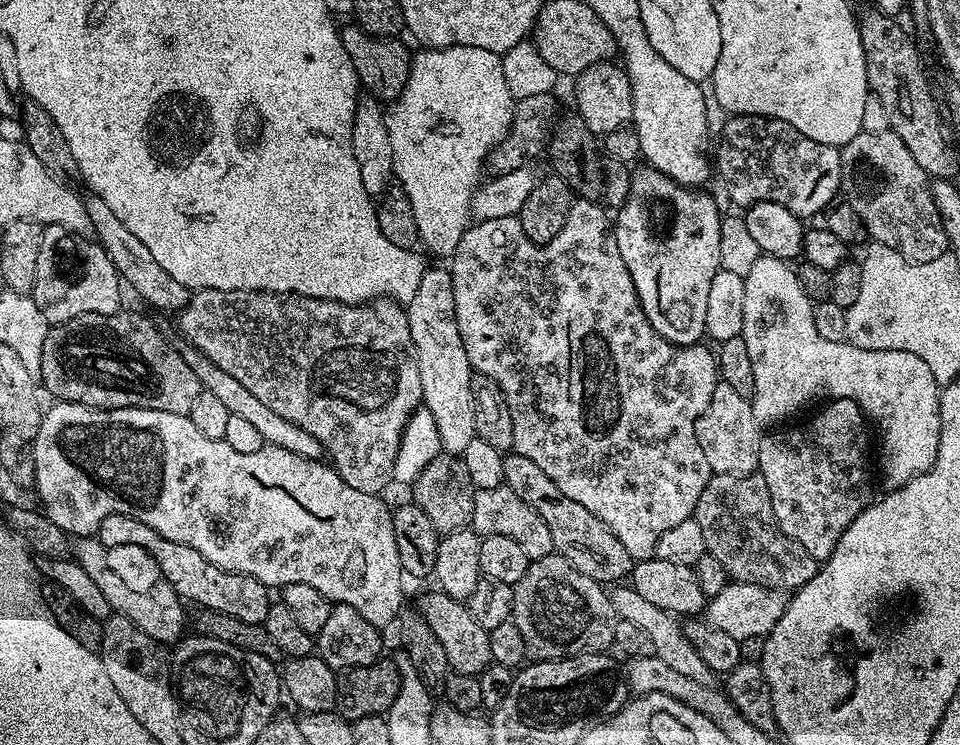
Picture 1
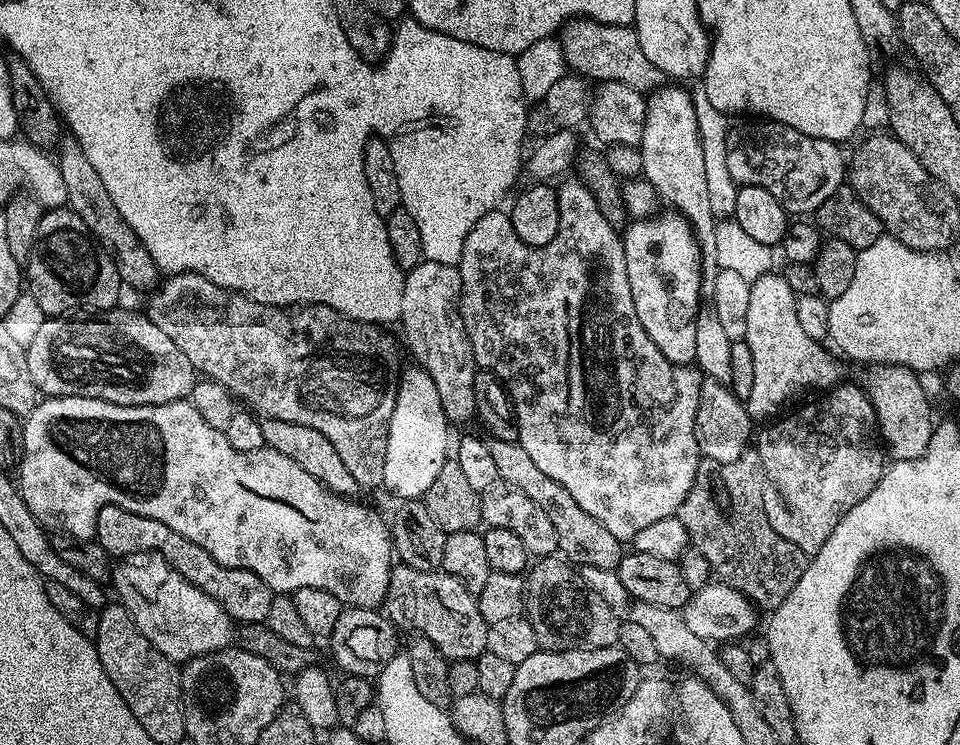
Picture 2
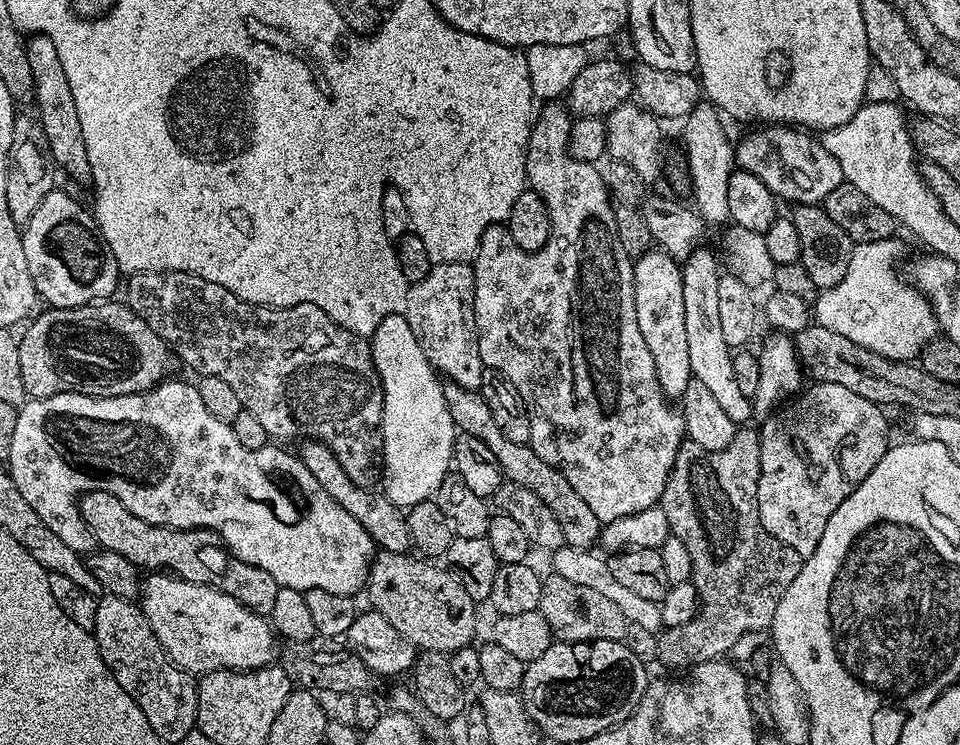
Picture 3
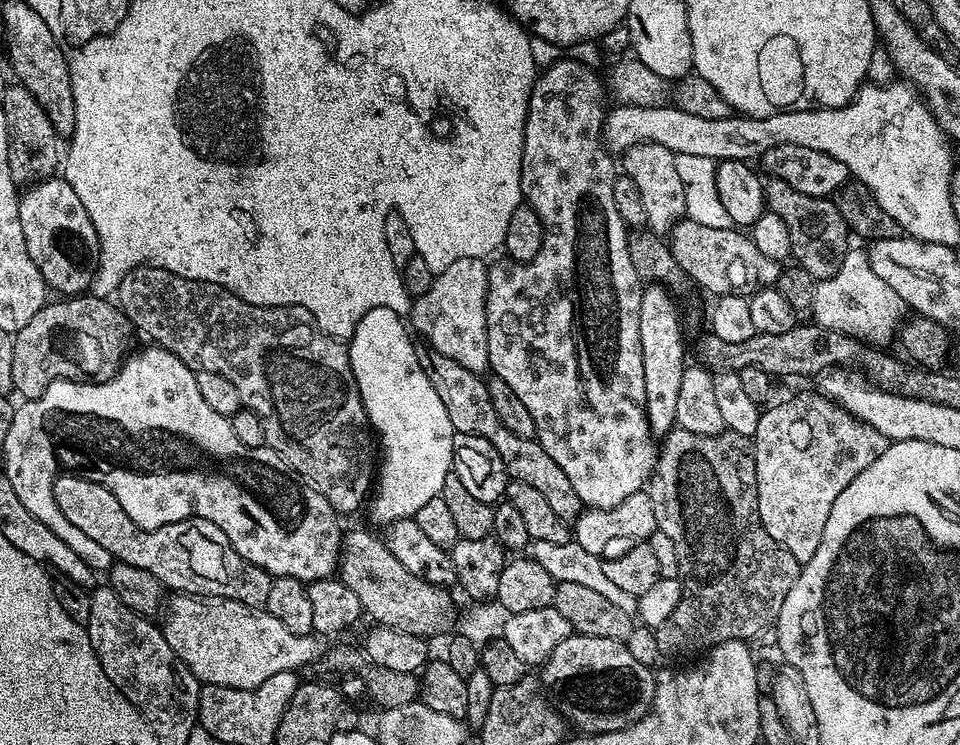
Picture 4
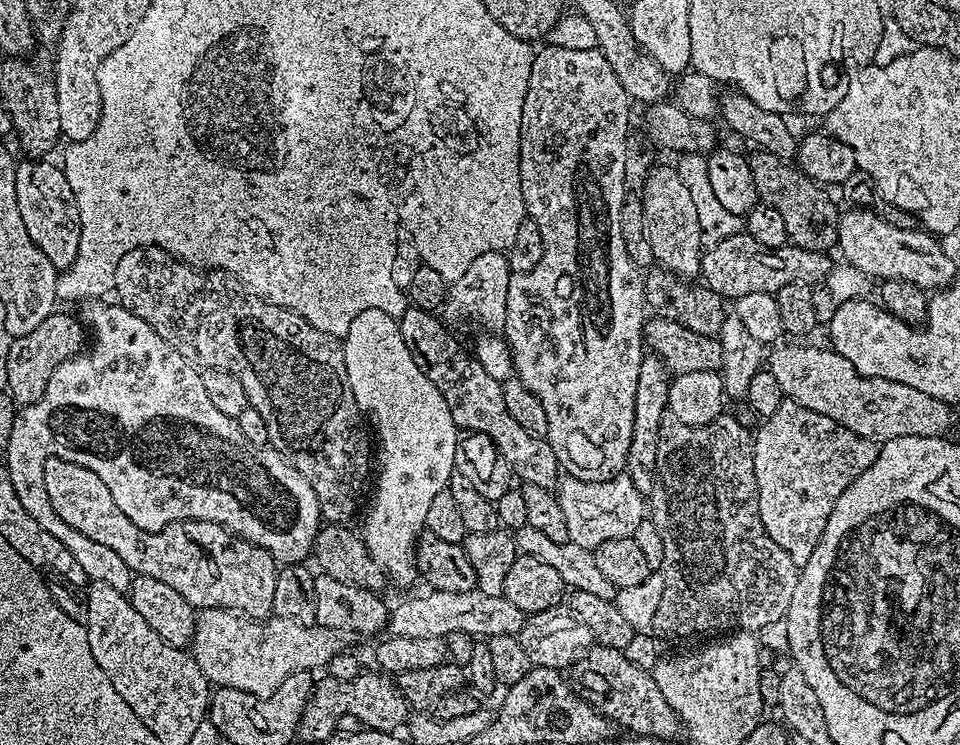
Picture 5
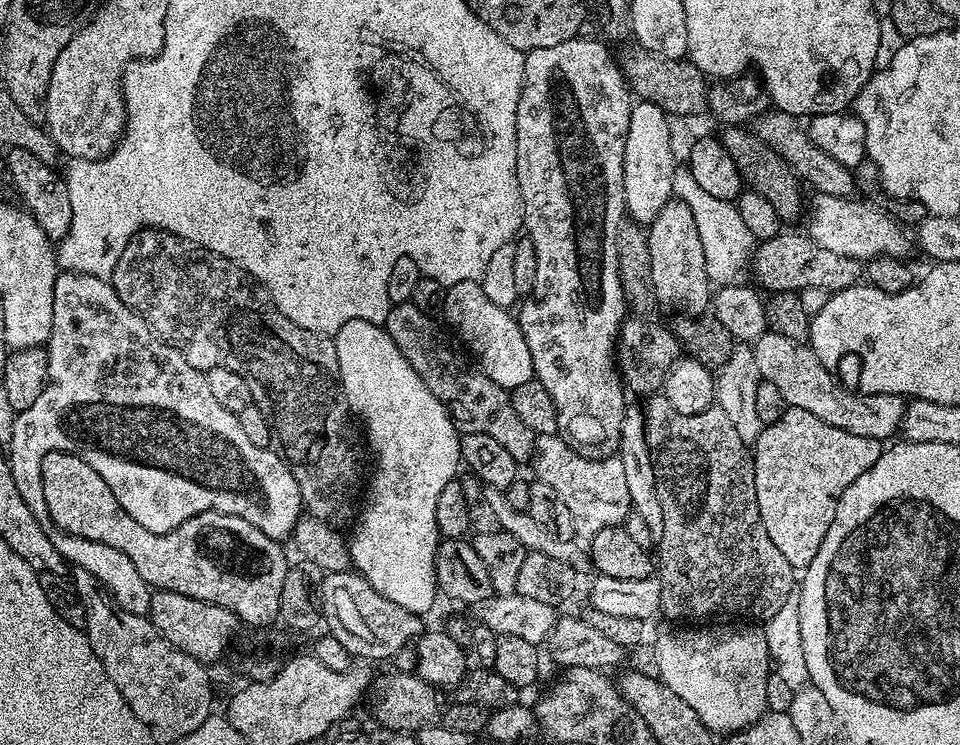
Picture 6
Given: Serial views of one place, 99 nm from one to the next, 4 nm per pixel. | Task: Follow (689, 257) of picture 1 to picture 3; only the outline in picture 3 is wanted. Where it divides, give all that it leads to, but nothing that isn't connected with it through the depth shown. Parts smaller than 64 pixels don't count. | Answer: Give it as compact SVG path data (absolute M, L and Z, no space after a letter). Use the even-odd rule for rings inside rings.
M649 250L635 257L632 273L638 330L642 330L642 338L646 338L646 347L650 349L650 358L654 358L654 368L664 395L679 398L692 381L680 264L663 250Z

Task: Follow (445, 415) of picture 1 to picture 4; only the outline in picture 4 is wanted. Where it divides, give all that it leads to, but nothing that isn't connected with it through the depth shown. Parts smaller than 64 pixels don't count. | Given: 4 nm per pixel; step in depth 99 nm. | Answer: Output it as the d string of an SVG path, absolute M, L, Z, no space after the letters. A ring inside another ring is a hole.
M458 258L446 270L435 273L430 290L412 301L411 327L421 332L423 339L438 354L454 358L458 366L481 374L489 371L486 342L486 294L489 265L481 258Z

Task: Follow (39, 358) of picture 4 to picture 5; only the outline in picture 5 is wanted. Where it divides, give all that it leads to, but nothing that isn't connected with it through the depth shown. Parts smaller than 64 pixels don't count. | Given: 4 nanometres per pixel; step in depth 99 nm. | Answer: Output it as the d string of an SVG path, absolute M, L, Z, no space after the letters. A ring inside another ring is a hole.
M53 310L41 324L30 334L22 334L12 340L6 362L6 378L8 379L7 393L12 397L12 403L17 406L38 402L46 394L46 386L50 374L62 362L81 351L80 328L82 321L79 315Z

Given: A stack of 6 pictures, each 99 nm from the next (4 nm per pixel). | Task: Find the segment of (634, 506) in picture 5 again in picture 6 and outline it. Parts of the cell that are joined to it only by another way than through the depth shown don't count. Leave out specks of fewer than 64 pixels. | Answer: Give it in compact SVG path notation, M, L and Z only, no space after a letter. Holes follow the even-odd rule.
M559 434L541 436L536 441L534 465L535 479L546 482L546 486L554 486L555 492L566 502L570 510L570 518L574 518L576 536L591 538L598 530L606 530L623 525L632 511L630 490L626 487L626 477L622 458L619 454L593 458L576 452Z

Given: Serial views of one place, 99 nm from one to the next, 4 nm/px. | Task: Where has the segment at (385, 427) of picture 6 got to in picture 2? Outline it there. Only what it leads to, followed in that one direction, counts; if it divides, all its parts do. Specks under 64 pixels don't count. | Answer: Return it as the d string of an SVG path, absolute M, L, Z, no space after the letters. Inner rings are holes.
M411 367L401 371L394 414L388 419L386 442L383 487L389 488L400 502L418 500L428 493L430 486L434 486L434 478L438 478L438 470L442 470L444 461L450 456L450 425L442 410L442 398L438 398L438 389L430 374L422 367Z

